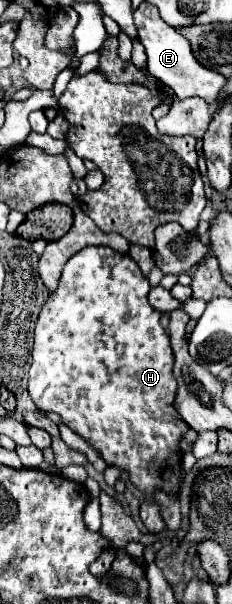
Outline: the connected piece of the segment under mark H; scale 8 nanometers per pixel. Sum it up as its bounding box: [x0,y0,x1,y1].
[28,246,190,496]

